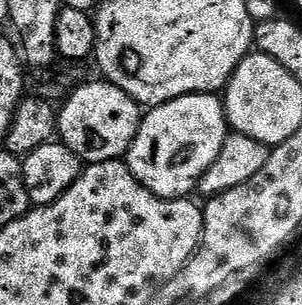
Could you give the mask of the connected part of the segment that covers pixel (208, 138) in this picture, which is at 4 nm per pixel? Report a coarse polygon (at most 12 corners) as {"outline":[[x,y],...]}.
{"outline":[[185,94],[141,117],[124,160],[188,196],[228,142],[224,102]]}

